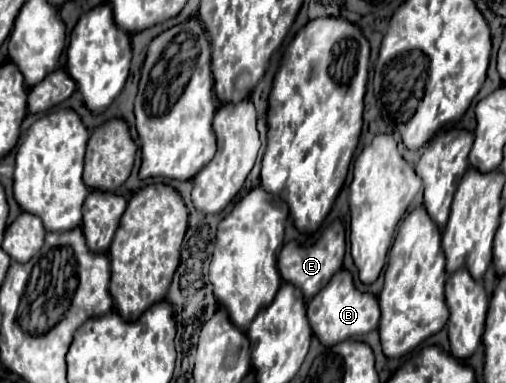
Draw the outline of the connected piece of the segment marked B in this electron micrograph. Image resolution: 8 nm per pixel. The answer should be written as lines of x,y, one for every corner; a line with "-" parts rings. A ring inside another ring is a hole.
344,268
332,276
332,280
308,302
306,308
308,308
310,328
324,346
334,346
342,340
348,340
350,336
366,334
378,328
378,320
380,320
378,298
370,292
360,292
354,286
352,274

